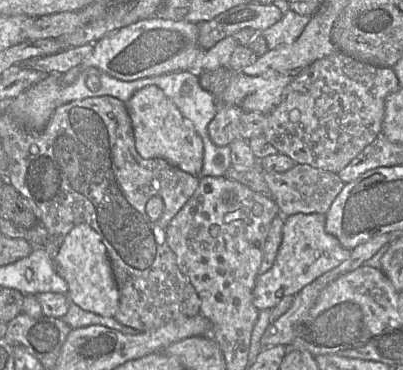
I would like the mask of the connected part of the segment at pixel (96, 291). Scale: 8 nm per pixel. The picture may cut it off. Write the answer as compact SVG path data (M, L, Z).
M87 224L76 225L65 237L56 256L59 275L67 282L67 296L81 309L103 317L114 317L119 291L106 248L97 232Z

